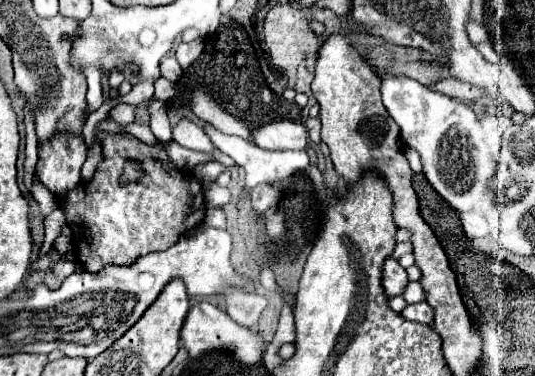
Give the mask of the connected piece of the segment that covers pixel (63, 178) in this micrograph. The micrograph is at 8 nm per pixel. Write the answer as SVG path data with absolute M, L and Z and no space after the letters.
M53 135L39 151L39 179L55 195L63 199L67 191L73 191L81 181L81 167L87 159L87 147L81 137Z

